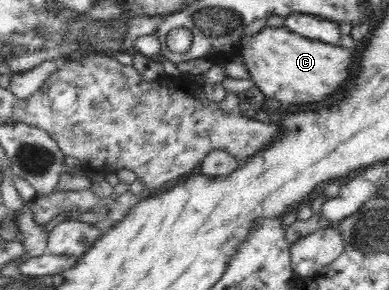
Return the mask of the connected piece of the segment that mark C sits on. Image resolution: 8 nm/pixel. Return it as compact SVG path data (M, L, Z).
M285 26L280 28L264 27L255 36L242 37L239 48L241 49L242 63L249 71L250 78L256 84L256 88L260 90L260 96L280 101L284 108L291 104L321 102L327 96L333 96L335 92L342 92L345 80L349 78L349 72L351 72L351 64L353 64L352 50L309 40L290 32Z

